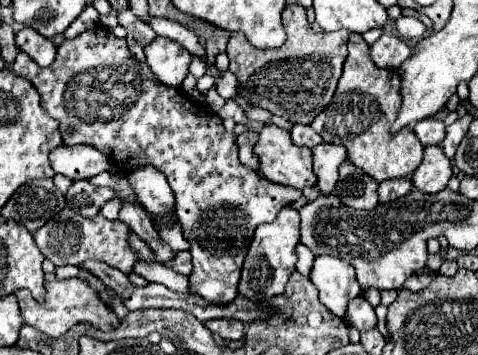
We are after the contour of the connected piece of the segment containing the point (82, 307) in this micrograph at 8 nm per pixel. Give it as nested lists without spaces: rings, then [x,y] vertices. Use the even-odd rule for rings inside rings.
[[[80,278],[50,280],[50,282],[46,282],[46,302],[44,304],[38,304],[30,296],[30,292],[24,292],[24,290],[18,290],[16,298],[20,302],[20,312],[22,312],[24,324],[28,324],[28,326],[40,330],[46,336],[52,336],[52,338],[68,332],[74,324],[80,324],[80,322],[92,324],[92,326],[96,326],[98,330],[104,330],[104,332],[114,330],[120,324],[118,316],[100,300],[98,292],[92,290],[88,286],[88,282],[80,280]]]

